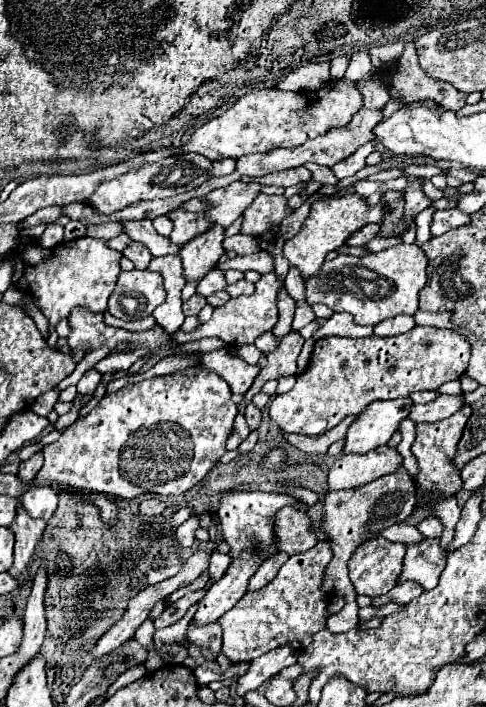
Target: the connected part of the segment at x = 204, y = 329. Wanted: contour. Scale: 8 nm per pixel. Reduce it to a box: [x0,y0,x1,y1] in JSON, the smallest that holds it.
[176,273,280,347]

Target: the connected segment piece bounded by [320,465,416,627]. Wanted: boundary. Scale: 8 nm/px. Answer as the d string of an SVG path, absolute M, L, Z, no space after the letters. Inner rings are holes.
M400 465L396 473L390 473L386 477L380 477L378 481L372 481L360 489L352 491L332 491L326 493L324 497L324 511L322 511L322 521L320 521L320 531L328 537L328 543L332 547L332 561L328 563L328 569L324 573L322 589L328 595L340 595L346 599L346 611L352 611L352 627L360 623L358 619L358 603L356 603L356 591L352 589L352 583L348 581L348 559L352 553L364 545L364 541L378 537L382 529L394 523L402 523L410 513L414 511L416 505L416 489L414 481Z

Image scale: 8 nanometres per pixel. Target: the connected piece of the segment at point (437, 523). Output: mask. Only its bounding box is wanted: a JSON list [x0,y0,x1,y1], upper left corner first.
[416,517,444,537]

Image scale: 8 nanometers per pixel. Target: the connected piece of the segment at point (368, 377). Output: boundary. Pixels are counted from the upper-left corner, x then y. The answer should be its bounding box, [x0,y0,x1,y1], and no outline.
[270,327,470,435]

